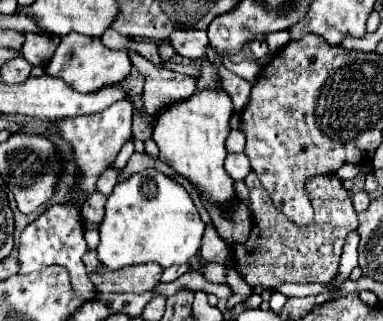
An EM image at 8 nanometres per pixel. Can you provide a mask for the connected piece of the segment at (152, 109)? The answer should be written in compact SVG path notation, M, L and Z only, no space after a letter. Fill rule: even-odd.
M133 52L129 54L131 54L131 62L145 76L143 104L141 104L145 114L157 114L163 108L181 102L181 98L189 98L195 94L195 78L157 68L143 56Z

